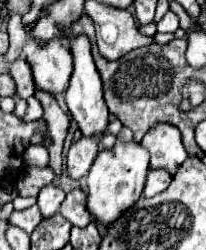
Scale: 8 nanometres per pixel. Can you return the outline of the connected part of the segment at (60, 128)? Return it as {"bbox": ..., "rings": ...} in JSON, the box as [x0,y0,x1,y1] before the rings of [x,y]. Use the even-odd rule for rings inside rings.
{"bbox":[32,90,70,174],"rings":[[[36,90],[34,98],[42,104],[42,120],[46,122],[46,130],[44,132],[36,132],[36,136],[32,136],[32,144],[40,144],[46,146],[48,154],[50,154],[50,162],[48,166],[54,170],[54,174],[62,172],[62,146],[68,134],[68,126],[70,126],[70,118],[66,112],[60,110],[60,106],[56,104],[54,96],[48,96],[48,92]],[[44,140],[50,140],[50,144],[44,144]]]}

